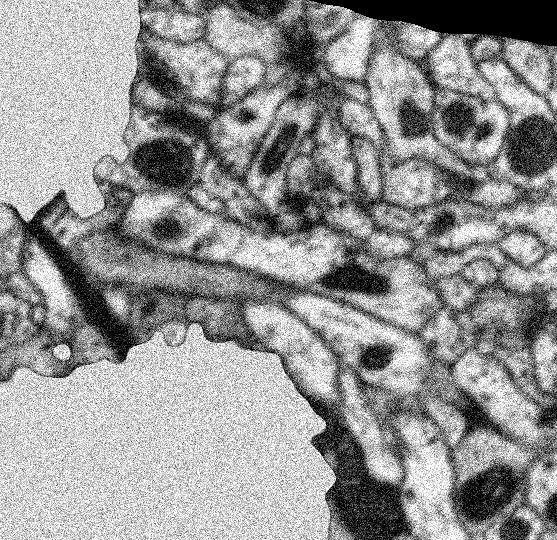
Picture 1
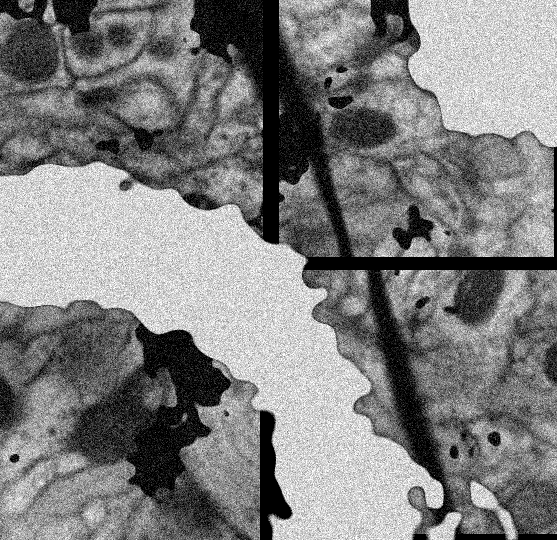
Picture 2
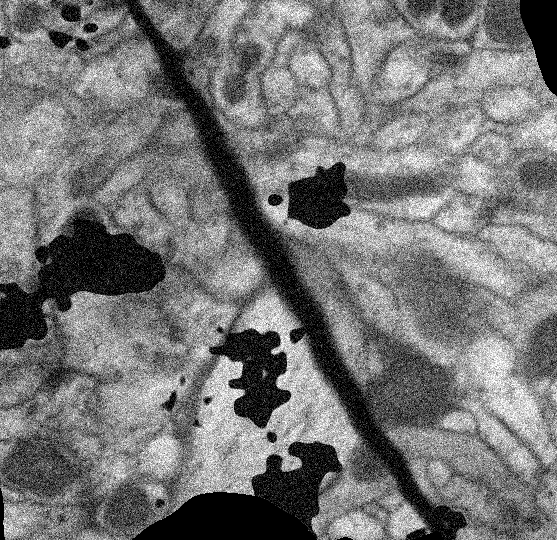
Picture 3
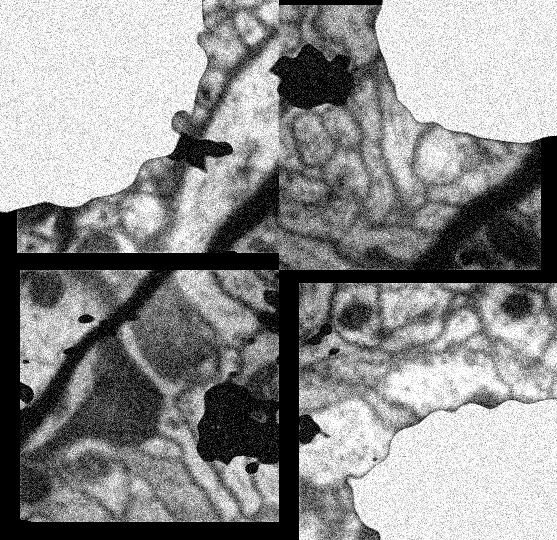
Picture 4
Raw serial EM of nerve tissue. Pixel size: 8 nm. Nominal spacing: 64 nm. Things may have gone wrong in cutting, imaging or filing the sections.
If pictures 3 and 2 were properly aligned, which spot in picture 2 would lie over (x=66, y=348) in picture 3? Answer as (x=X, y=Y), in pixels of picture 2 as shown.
(x=498, y=394)

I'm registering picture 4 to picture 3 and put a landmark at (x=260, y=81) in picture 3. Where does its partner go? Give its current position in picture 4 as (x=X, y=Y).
(x=294, y=130)

